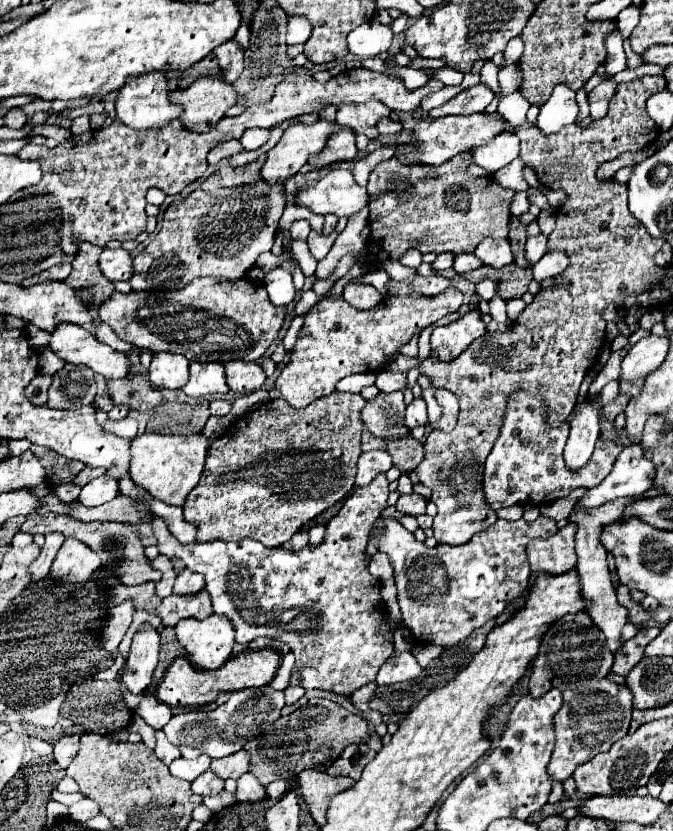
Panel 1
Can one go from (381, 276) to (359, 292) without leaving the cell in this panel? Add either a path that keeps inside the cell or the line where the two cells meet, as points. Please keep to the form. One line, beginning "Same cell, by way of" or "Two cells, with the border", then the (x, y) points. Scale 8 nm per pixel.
Two cells, with the border (352, 281), (354, 283), (365, 283), (366, 285), (373, 285), (376, 289), (378, 289), (382, 297), (384, 298)

